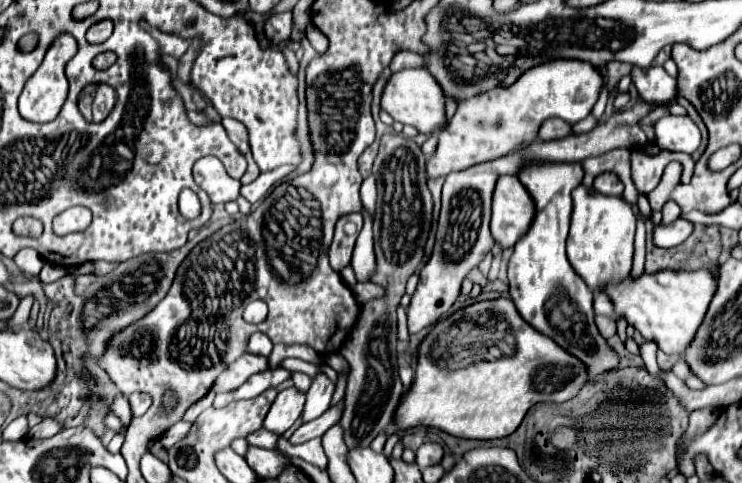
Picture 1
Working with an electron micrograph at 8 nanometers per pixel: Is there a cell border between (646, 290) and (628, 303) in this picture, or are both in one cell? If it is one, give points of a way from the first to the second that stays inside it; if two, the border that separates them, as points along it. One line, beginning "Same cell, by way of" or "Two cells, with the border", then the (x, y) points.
Same cell, by way of (636, 295)

